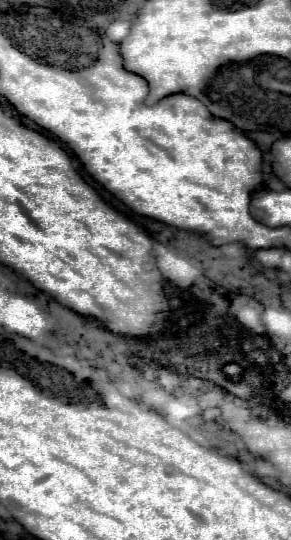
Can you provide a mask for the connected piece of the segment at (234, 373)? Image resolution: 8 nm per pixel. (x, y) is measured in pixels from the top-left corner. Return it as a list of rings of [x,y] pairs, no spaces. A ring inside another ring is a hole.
[[[238,362],[224,364],[222,372],[224,372],[224,376],[226,376],[230,382],[240,382],[240,380],[242,380],[242,376],[244,376],[244,368],[242,368]]]

